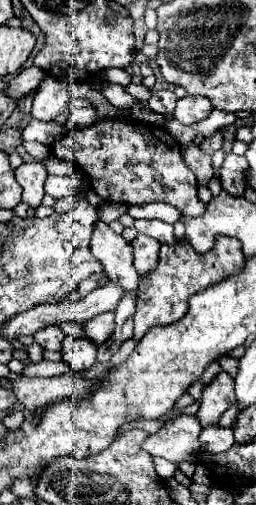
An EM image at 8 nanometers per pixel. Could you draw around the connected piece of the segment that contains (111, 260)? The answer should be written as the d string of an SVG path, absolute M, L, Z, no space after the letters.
M97 222L91 236L91 252L103 264L107 278L119 284L125 292L137 290L137 270L133 266L131 244L115 234L105 222Z

